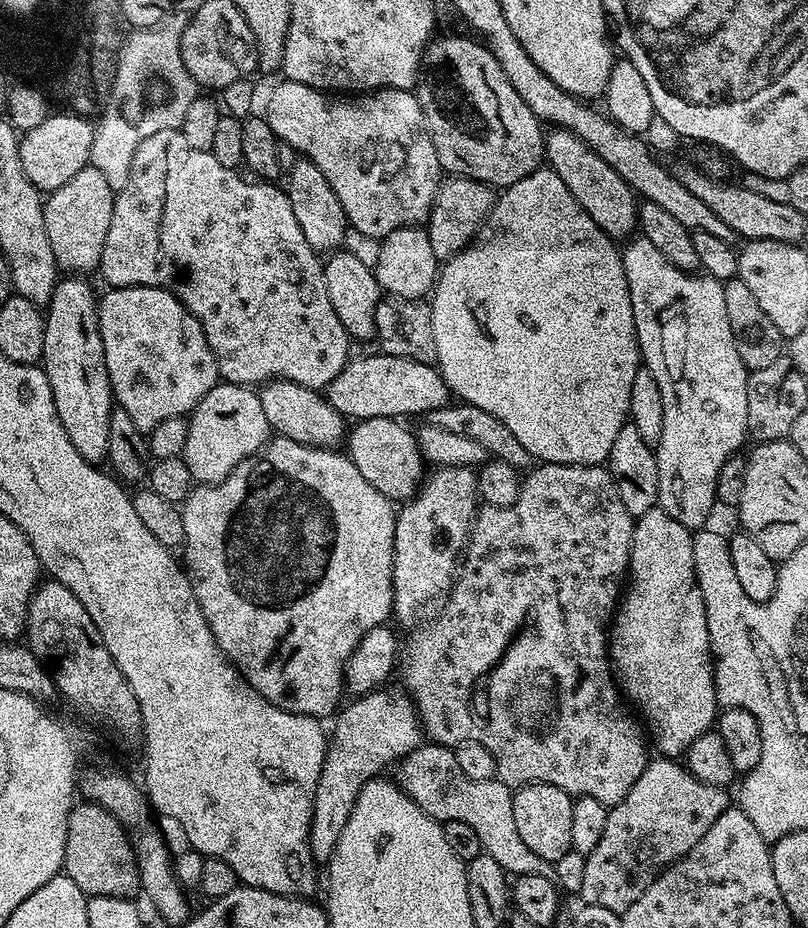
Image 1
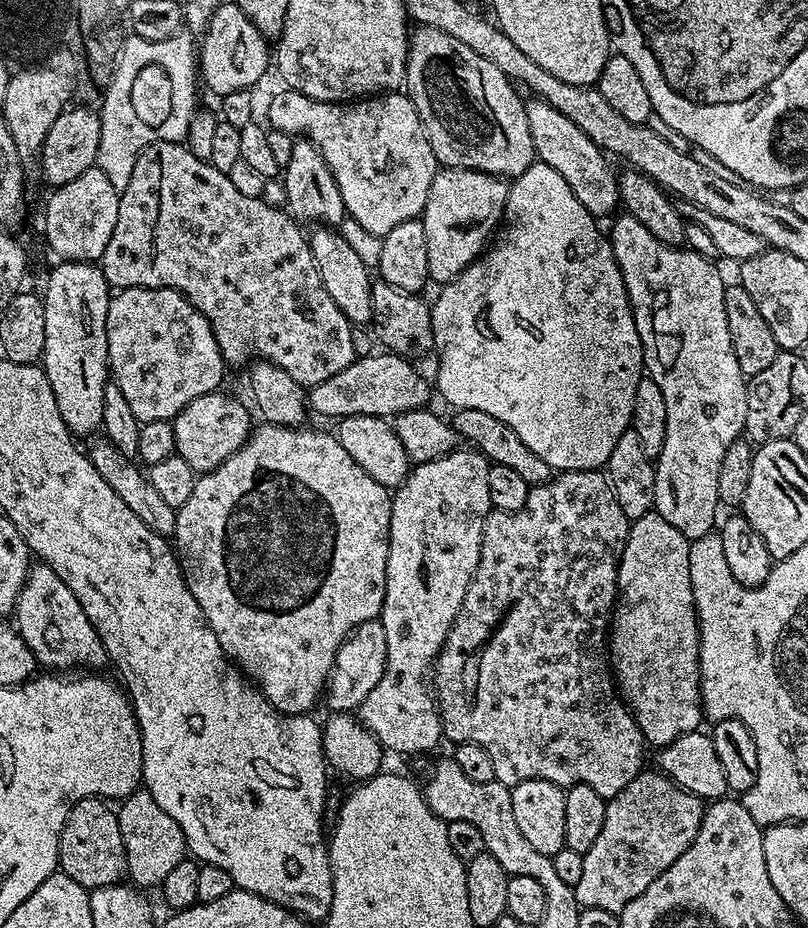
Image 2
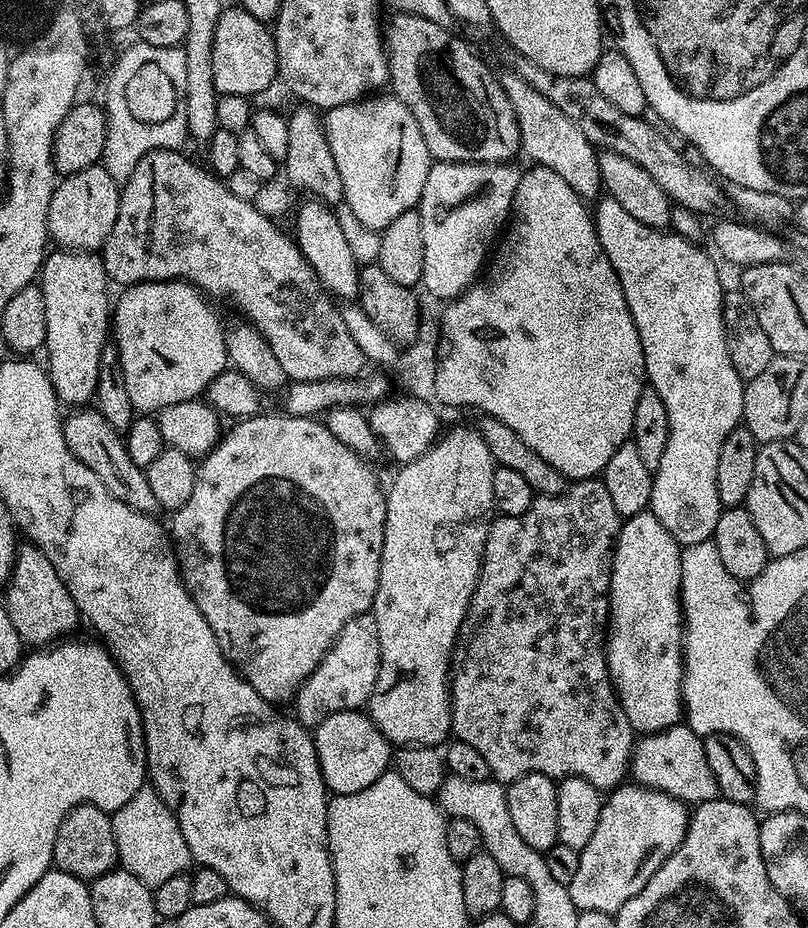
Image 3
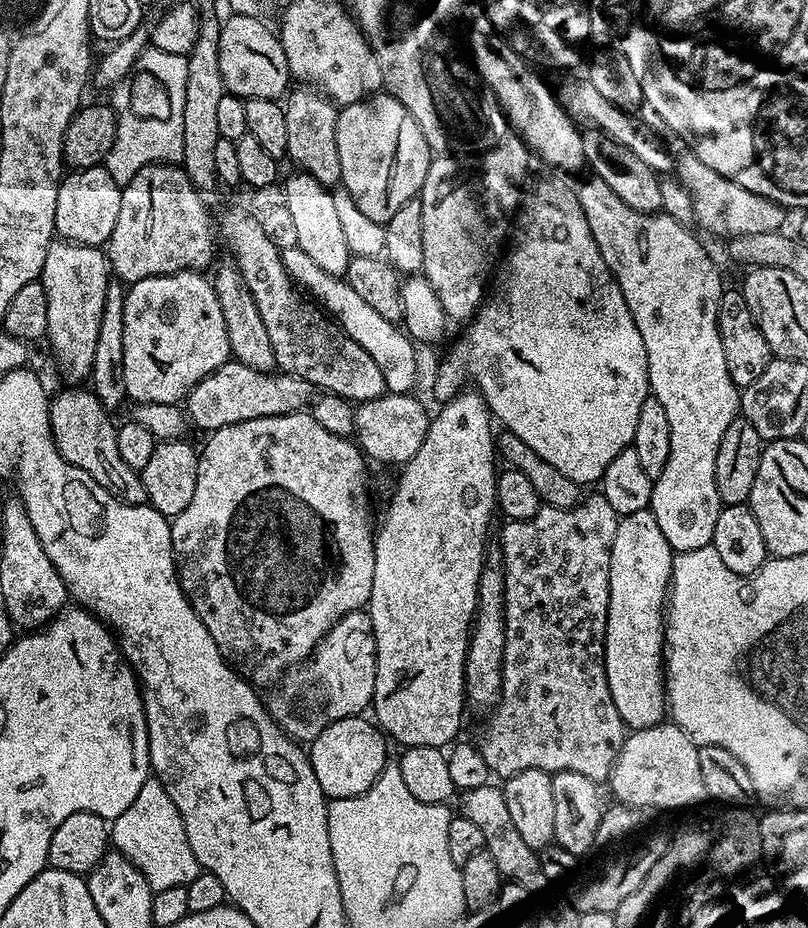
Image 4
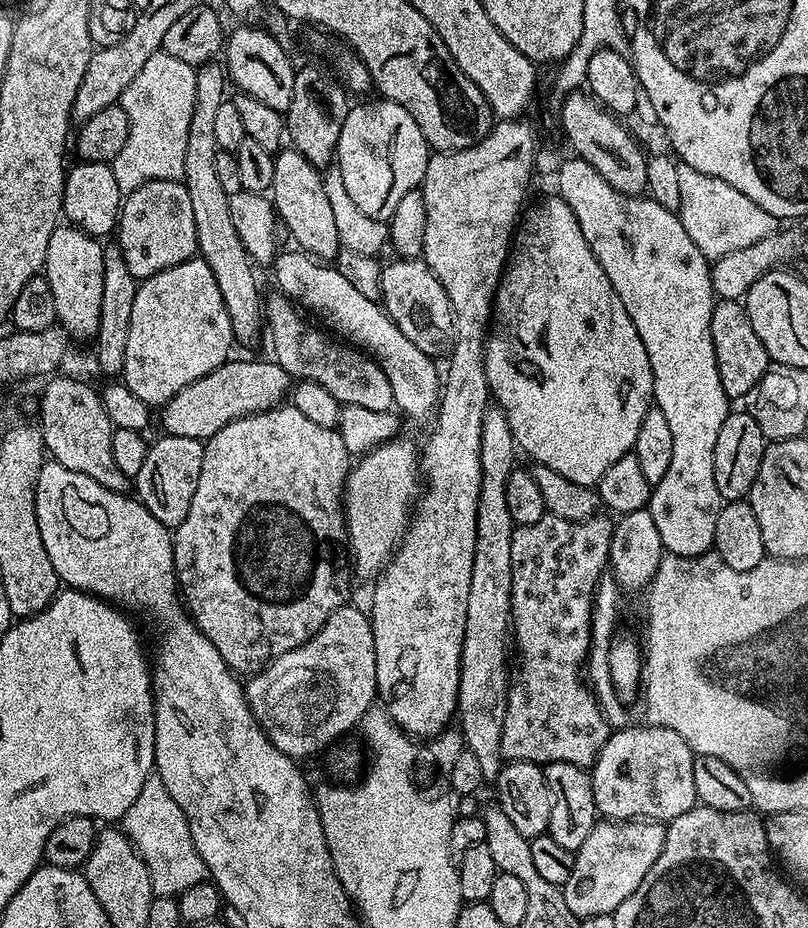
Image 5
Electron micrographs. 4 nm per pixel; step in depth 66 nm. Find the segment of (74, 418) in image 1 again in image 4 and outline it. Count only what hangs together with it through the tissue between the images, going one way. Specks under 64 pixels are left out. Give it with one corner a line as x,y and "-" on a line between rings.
56,238
50,250
46,250
46,262
39,278
46,290
46,340
52,343
60,372
69,385
79,385
91,377
94,349
98,343
98,322
102,322
102,302
106,302
109,279
108,257
103,247
91,248

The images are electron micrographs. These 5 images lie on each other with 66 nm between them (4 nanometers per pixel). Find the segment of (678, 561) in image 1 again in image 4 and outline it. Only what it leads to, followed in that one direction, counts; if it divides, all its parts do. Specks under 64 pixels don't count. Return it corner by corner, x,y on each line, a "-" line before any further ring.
648,508
635,514
620,517
618,530
614,530
614,546
610,546
610,590
608,613
604,635
604,669
610,686
610,698
618,706
625,729
649,728
661,723
666,716
666,673
664,671
664,621
668,584
672,581
672,557
670,542
658,527
658,518

